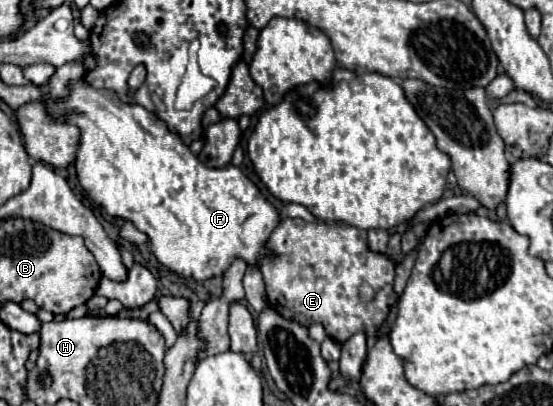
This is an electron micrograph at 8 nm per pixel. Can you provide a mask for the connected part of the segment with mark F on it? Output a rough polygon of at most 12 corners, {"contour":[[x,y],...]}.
{"contour":[[77,80],[85,192],[183,278],[259,268],[277,208]]}

